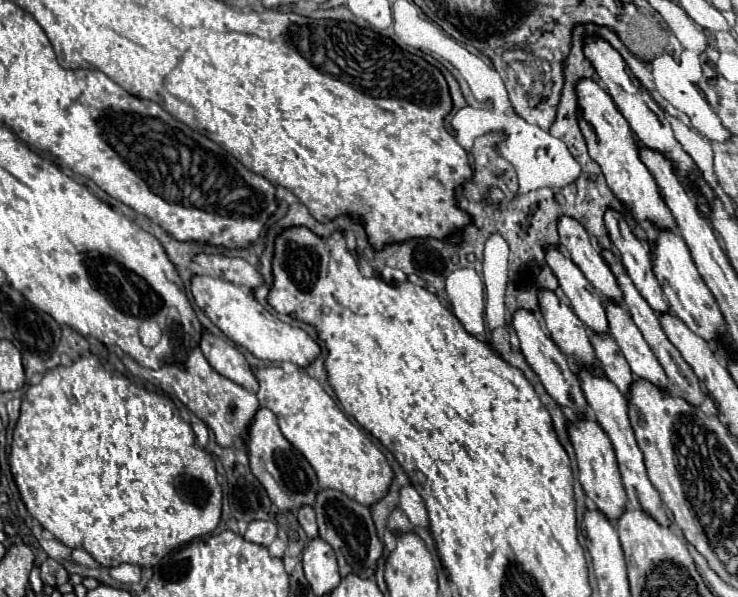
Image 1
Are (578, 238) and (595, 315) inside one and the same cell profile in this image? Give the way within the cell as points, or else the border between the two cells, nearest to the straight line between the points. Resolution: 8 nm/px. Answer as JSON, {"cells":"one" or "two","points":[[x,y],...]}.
{"cells":"two","points":[[561,249],[580,268],[588,282],[604,298],[607,298],[608,302]]}

